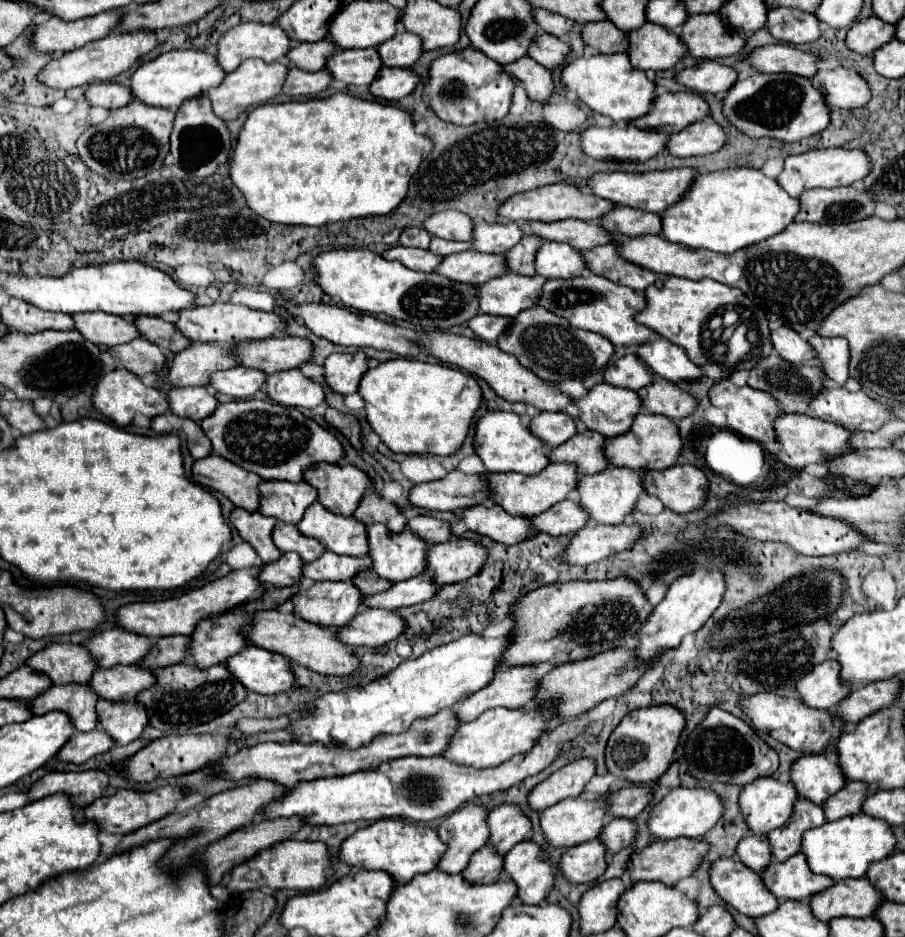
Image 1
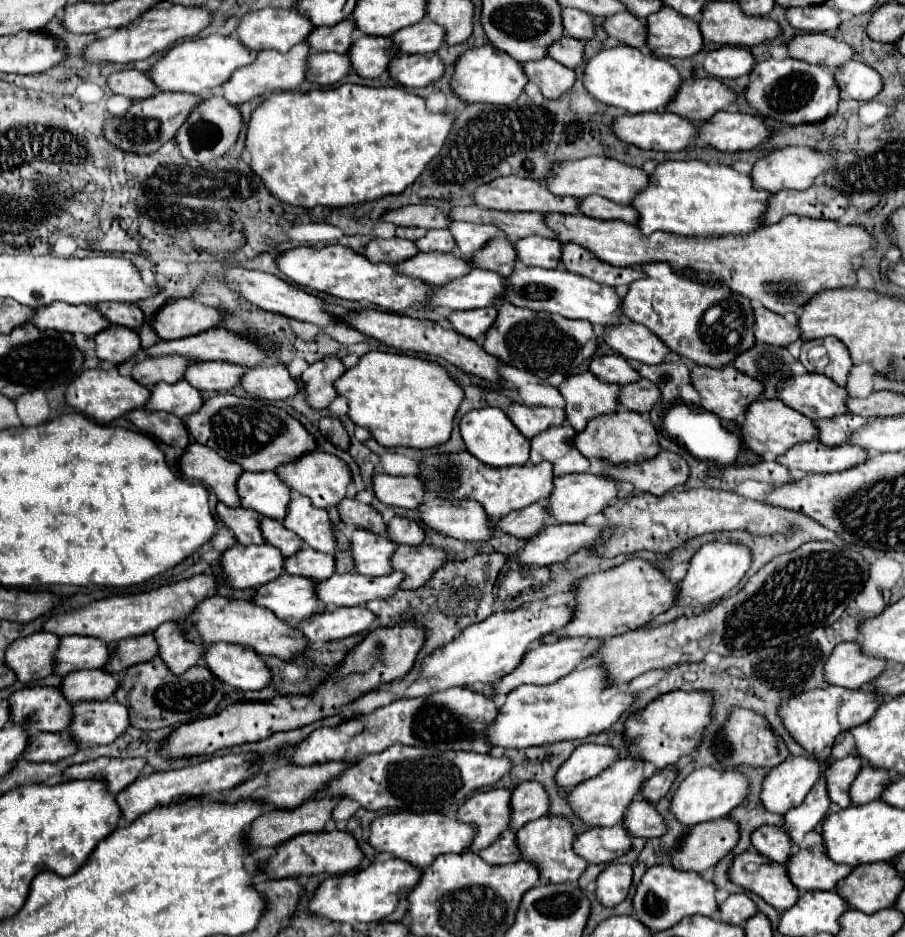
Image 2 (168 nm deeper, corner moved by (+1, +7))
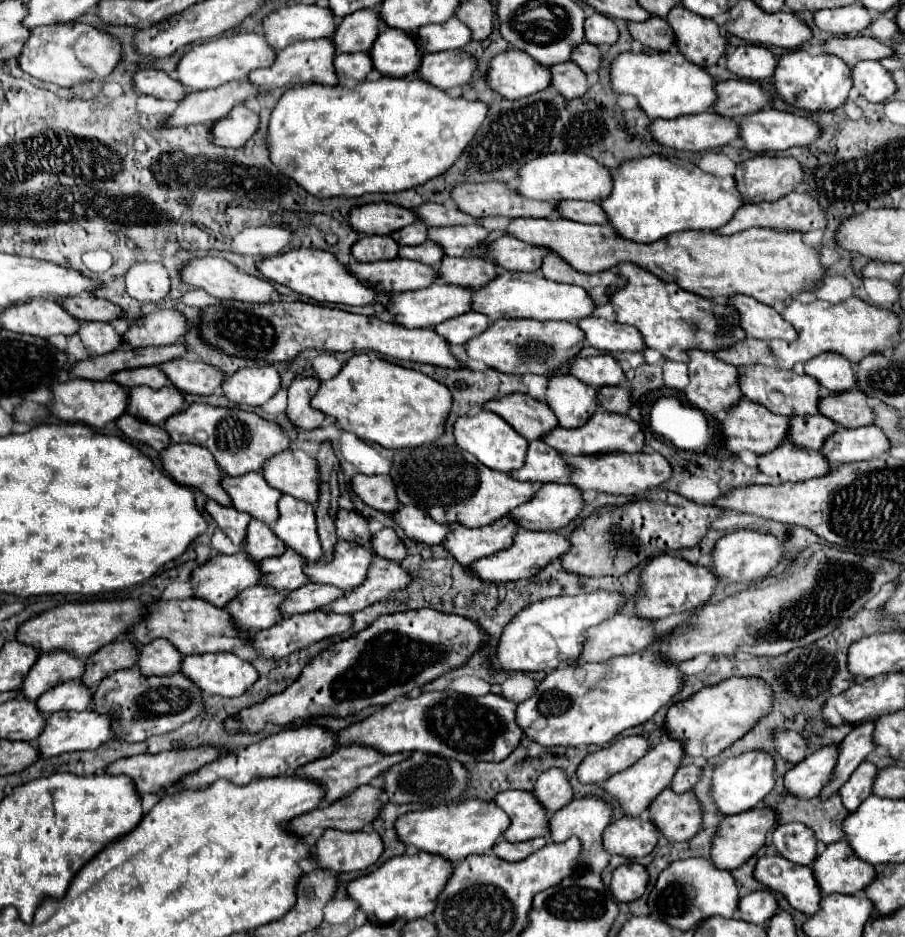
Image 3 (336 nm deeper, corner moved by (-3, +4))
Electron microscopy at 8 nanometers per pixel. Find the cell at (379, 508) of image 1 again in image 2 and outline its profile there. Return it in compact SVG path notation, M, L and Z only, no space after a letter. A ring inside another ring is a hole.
M343 499L341 505L337 505L337 511L339 509L341 509L341 523L353 525L359 529L367 529L373 535L385 537L385 533L387 533L385 523L383 523L381 515L371 505L359 503L357 499Z

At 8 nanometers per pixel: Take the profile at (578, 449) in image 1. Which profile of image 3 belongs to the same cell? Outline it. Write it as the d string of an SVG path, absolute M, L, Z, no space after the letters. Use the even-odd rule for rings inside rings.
M531 440L525 464L511 472L517 480L531 482L569 482L573 468L563 460L563 454L545 444L543 440Z

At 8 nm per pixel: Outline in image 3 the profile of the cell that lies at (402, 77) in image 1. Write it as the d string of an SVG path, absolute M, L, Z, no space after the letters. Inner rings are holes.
M461 50L437 52L437 54L425 54L421 58L417 76L439 90L449 90L453 86L467 84L475 68L477 68L475 58L471 58Z

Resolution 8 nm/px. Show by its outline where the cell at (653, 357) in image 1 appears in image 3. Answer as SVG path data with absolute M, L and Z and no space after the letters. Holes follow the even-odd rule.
M589 316L579 322L585 332L585 338L591 346L605 352L643 352L647 346L641 338L641 332L629 324L607 322L599 316Z

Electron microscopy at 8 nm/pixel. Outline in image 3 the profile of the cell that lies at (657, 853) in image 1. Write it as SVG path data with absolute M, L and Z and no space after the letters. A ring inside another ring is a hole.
M753 808L749 812L725 816L711 842L711 862L721 870L739 868L765 844L765 836L771 828L775 828L775 812L769 808Z

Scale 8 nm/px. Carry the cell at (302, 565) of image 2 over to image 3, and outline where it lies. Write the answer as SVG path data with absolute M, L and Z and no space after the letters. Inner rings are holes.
M287 548L287 552L283 556L265 558L259 564L261 564L261 572L263 572L261 582L265 582L273 588L293 592L309 582L309 576L305 576L305 572L303 572L307 560L303 556L299 556L297 552L293 552L291 548Z

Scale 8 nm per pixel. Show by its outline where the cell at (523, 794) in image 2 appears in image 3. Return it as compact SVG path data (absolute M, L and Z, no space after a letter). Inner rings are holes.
M551 768L537 778L533 788L535 798L547 812L557 812L573 800L573 790L559 768Z

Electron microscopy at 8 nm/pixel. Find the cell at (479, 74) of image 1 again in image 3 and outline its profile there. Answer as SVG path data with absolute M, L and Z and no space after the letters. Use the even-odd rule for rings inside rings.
M521 50L497 54L487 70L487 86L503 98L517 100L549 86L549 68L537 64Z

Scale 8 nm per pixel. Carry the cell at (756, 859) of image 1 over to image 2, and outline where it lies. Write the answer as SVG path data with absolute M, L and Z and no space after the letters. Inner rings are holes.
M769 825L759 827L751 835L751 841L753 841L753 847L761 855L765 855L771 861L781 863L781 865L787 863L791 851L793 851L793 841L791 841L789 833L785 829L781 829L781 827L769 827Z

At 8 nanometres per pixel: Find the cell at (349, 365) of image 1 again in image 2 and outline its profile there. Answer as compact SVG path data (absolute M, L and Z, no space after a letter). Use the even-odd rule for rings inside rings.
M329 355L305 369L301 375L305 387L305 403L313 409L327 409L329 403L337 397L333 381L341 377L345 367L341 365L337 355Z

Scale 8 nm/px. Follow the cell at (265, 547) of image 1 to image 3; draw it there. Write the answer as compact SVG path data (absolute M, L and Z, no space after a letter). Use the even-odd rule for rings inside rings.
M207 500L205 510L215 518L219 528L229 536L229 540L237 546L243 546L247 536L247 526L251 522L251 516L245 512L239 512L235 508L225 508L217 504L215 500Z

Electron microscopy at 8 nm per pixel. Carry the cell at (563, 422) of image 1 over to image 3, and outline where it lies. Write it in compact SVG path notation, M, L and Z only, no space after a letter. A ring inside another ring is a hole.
M519 392L501 396L501 400L491 400L485 404L485 410L499 414L527 440L539 440L559 426L557 416L545 402Z

